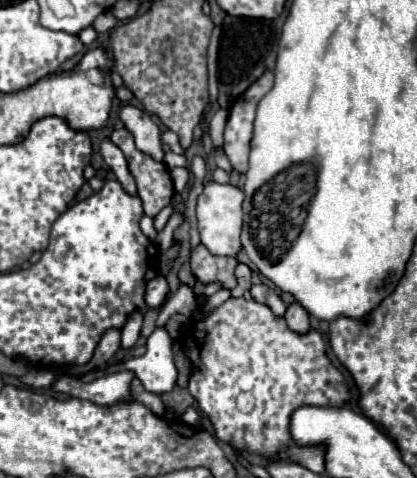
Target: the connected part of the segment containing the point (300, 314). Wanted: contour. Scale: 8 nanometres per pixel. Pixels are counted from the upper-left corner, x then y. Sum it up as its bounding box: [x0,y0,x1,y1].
[285,304,309,334]

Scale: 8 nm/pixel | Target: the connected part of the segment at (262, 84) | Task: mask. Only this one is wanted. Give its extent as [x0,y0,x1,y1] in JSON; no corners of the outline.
[225,72,273,172]

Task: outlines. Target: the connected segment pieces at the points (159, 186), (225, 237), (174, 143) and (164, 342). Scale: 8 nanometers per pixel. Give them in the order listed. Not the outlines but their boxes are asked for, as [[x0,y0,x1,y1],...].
[[111,128,173,218],[197,182,245,256],[161,130,185,154],[79,328,177,394]]

